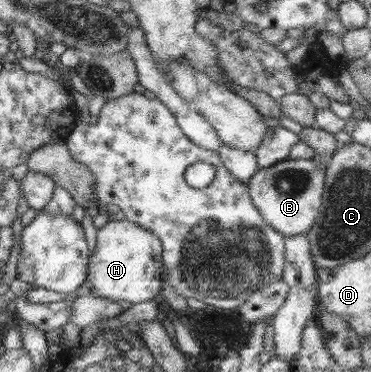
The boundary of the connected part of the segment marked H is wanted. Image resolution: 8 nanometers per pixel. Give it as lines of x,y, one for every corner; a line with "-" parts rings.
126,219
123,220
109,220
96,232
96,247
88,258
88,272
86,272
86,279
91,293
94,297
108,299
110,301
126,300
131,304
137,302
144,302
158,297
158,292
162,288
167,288
167,283
164,283
160,276
162,270
165,270
162,264
162,248
158,237
154,233
148,232
136,223
131,223

